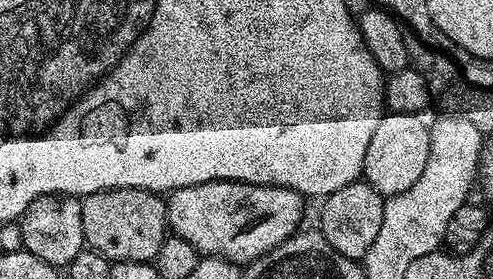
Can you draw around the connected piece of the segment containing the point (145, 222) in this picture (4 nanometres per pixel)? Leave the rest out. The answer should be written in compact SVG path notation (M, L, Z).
M114 187L82 196L81 229L86 246L112 263L151 263L166 241L167 204L162 194L136 187Z

